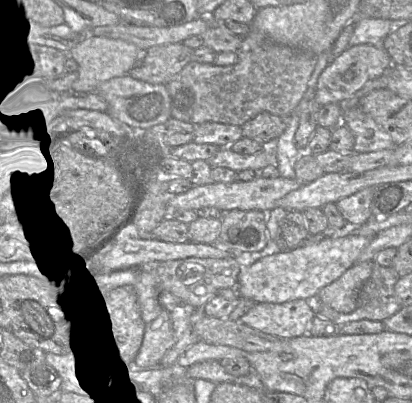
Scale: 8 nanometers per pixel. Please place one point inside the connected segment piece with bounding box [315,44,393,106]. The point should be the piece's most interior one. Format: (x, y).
(345, 75)

